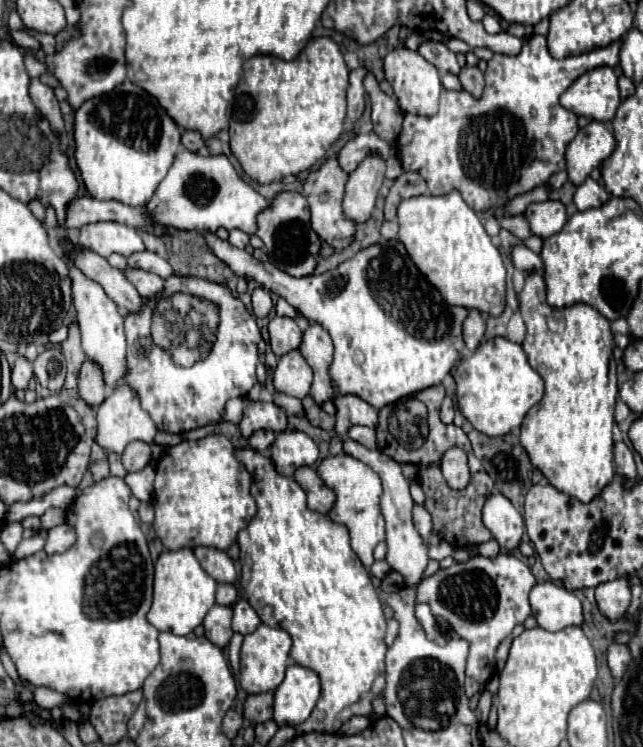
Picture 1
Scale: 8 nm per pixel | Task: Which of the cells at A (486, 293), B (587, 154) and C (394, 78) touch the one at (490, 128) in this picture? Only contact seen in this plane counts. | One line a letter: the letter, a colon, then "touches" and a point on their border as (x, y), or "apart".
A: touches (460, 195)
B: touches (566, 148)
C: touches (425, 115)

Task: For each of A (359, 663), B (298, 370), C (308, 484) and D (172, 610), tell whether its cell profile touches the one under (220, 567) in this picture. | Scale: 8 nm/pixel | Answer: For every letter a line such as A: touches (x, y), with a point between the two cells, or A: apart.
A: touches (238, 573)
B: apart
C: apart
D: touches (202, 567)

